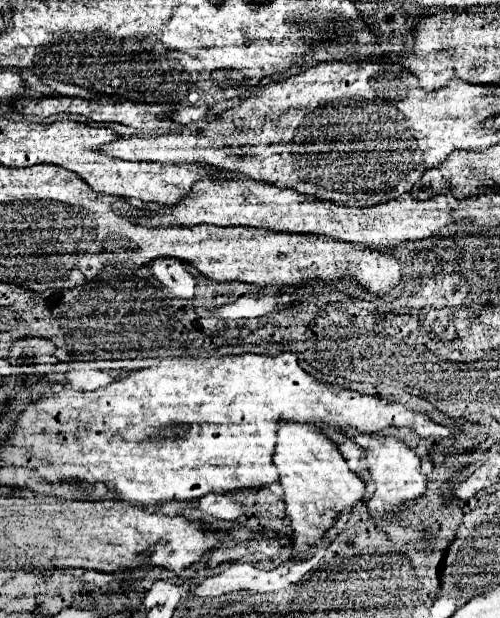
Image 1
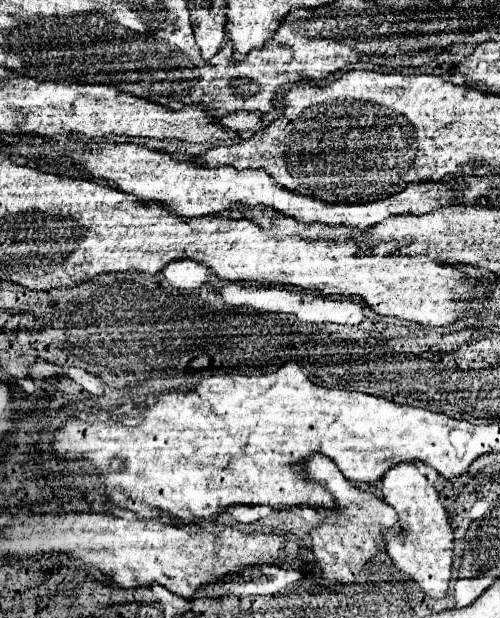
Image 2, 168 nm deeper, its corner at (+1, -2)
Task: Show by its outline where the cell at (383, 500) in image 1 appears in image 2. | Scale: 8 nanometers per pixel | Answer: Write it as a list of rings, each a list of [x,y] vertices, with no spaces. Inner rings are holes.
[[[399,464],[383,476],[383,494],[385,502],[393,506],[401,518],[401,524],[409,528],[405,540],[397,540],[391,530],[387,540],[387,554],[393,564],[407,576],[407,580],[419,584],[427,598],[445,598],[447,584],[451,580],[453,564],[453,528],[445,514],[445,508],[439,502],[439,492],[429,484],[429,480],[417,470],[415,464]]]

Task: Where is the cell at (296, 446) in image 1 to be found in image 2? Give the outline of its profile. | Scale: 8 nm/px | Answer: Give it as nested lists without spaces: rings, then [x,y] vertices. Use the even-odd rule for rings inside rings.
[[[317,454],[303,464],[303,472],[307,472],[309,480],[323,484],[337,498],[335,510],[317,510],[325,516],[335,516],[339,520],[335,524],[323,524],[321,528],[311,532],[313,560],[327,576],[335,578],[339,584],[357,584],[355,578],[363,570],[363,566],[371,562],[381,550],[385,550],[385,532],[399,522],[399,516],[389,504],[375,498],[373,494],[361,492],[349,480],[345,480],[333,460]]]

